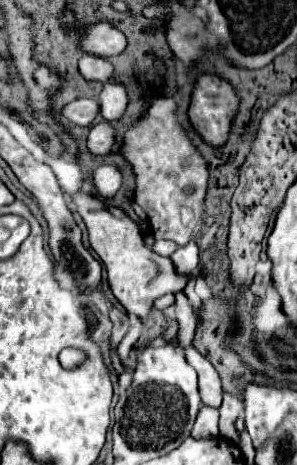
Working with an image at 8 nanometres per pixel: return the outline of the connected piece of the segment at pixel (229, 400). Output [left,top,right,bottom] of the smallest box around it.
[220,394,242,446]

